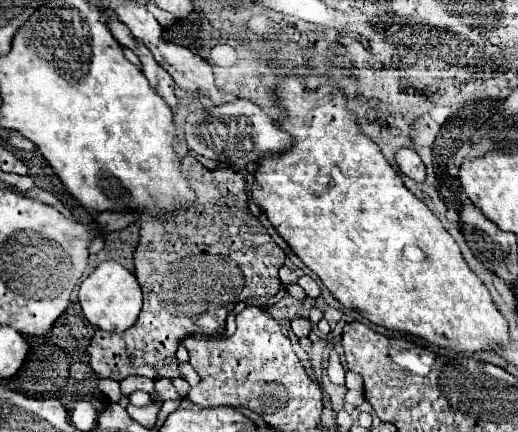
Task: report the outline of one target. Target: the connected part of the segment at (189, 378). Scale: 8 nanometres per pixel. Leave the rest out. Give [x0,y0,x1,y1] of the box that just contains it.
[179,362,200,386]

